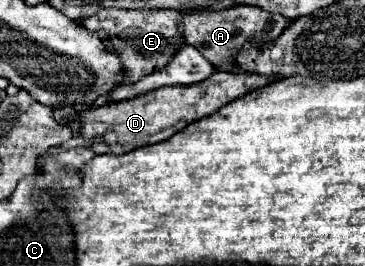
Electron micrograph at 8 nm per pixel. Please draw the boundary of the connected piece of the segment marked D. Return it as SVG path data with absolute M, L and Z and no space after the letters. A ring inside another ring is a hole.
M213 72L207 80L193 84L193 86L163 86L145 94L139 94L125 102L105 104L99 108L91 108L85 112L79 112L77 118L81 122L79 134L85 140L101 138L113 154L125 154L129 150L149 146L153 142L163 142L165 138L171 138L179 130L183 130L187 124L217 112L227 102L243 96L243 92L251 92L257 86L265 86L277 78L267 78L259 74L247 74L247 72Z

